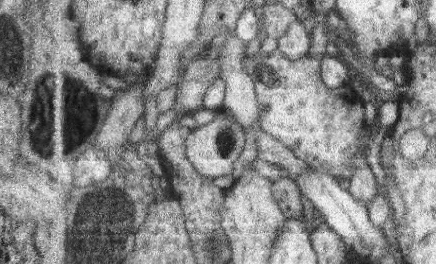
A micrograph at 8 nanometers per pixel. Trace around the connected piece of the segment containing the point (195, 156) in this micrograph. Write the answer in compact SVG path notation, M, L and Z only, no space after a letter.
M221 110L217 118L209 124L195 129L188 140L188 154L195 162L201 175L219 178L235 173L235 163L241 159L247 147L247 128L229 110Z

